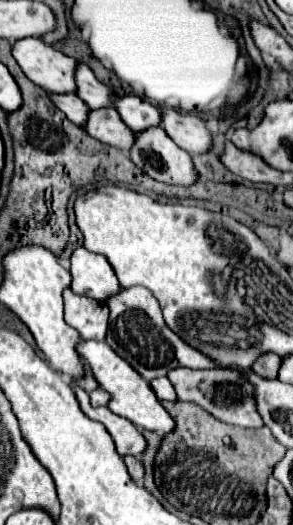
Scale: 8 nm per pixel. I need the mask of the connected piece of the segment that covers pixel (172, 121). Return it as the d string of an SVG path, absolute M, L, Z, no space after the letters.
M162 108L162 128L166 134L186 152L202 154L210 148L212 136L206 130L202 118L194 114L184 114L176 108Z

